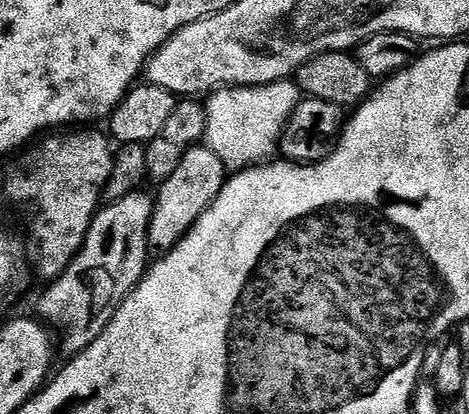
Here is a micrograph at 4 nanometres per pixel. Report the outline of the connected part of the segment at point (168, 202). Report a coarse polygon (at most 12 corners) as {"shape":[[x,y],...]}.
{"shape":[[187,149],[157,185],[146,243],[174,248],[218,196],[228,170]]}

